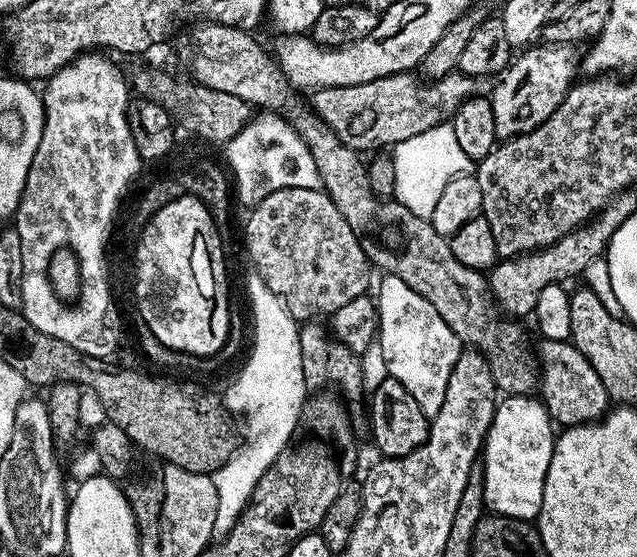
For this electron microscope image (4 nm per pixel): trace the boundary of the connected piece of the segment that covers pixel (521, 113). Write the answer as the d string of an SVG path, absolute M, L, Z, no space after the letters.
M540 42L539 47L535 46L528 46L520 54L524 55L512 62L489 92L499 141L512 139L514 135L524 135L537 129L537 125L549 121L551 114L559 108L576 82L575 67L577 71L581 55L575 52L578 50L572 44Z

